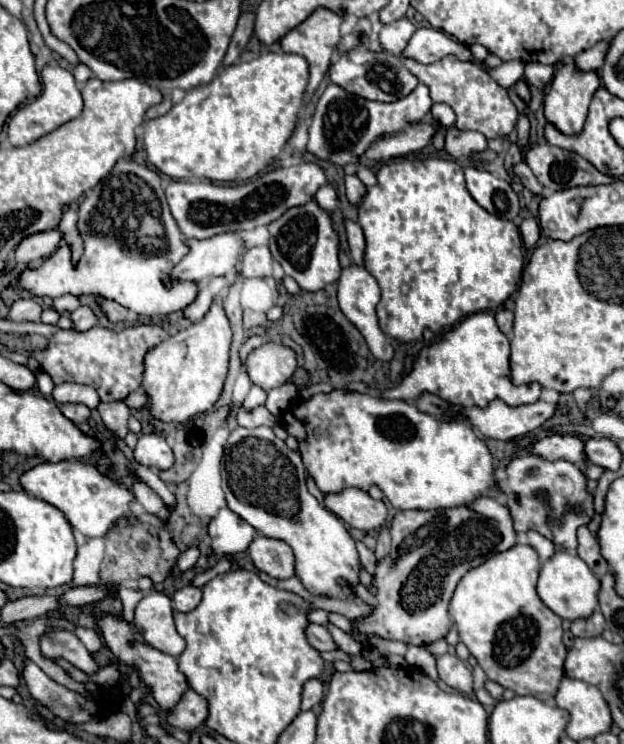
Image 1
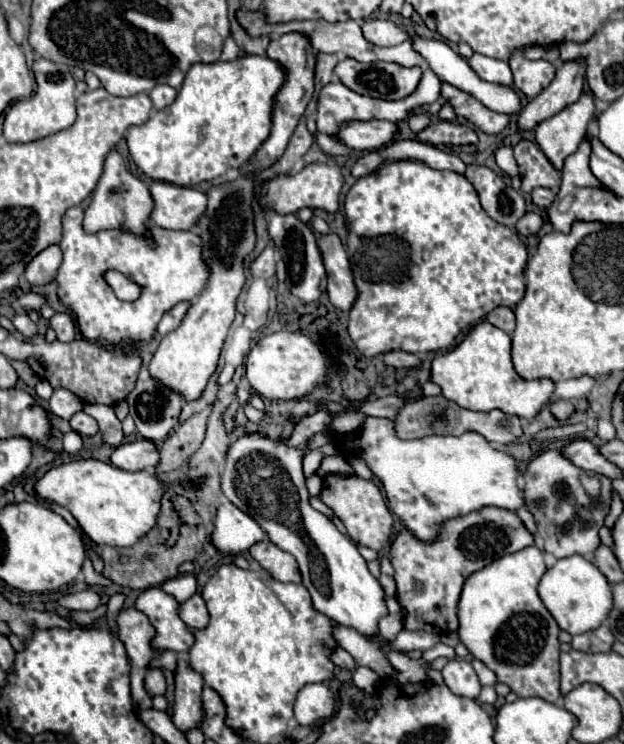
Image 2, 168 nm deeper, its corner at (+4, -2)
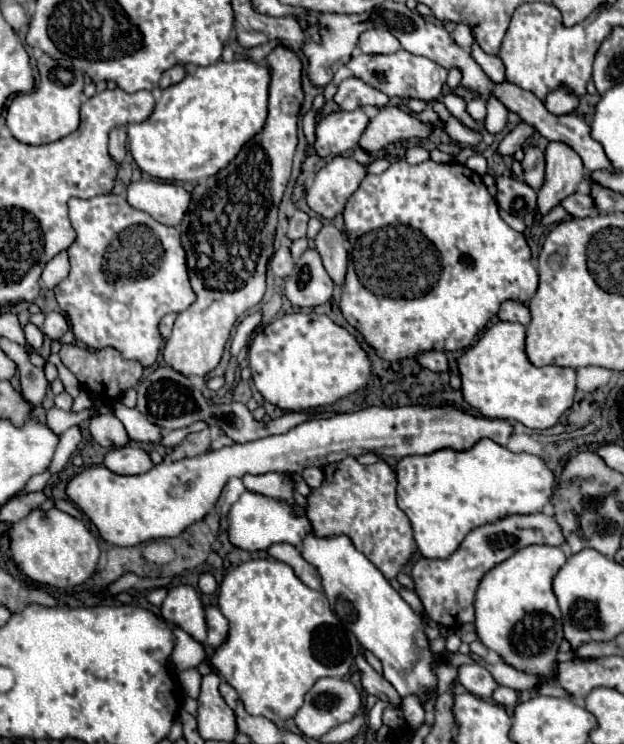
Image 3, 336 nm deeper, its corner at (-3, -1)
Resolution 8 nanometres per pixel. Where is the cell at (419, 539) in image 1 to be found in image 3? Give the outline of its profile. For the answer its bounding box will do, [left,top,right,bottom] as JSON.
[410,513,564,629]

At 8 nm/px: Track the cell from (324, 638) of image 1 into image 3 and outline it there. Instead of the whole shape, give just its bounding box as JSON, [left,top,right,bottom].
[354,655,400,705]

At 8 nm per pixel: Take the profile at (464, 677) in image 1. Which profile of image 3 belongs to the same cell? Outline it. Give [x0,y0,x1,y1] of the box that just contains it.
[458,663,498,699]

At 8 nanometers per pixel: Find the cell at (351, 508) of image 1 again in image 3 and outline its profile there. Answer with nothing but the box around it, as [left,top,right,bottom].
[306,457,416,579]

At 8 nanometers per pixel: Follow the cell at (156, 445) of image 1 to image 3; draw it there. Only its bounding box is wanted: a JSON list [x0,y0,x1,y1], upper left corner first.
[104,447,154,475]

